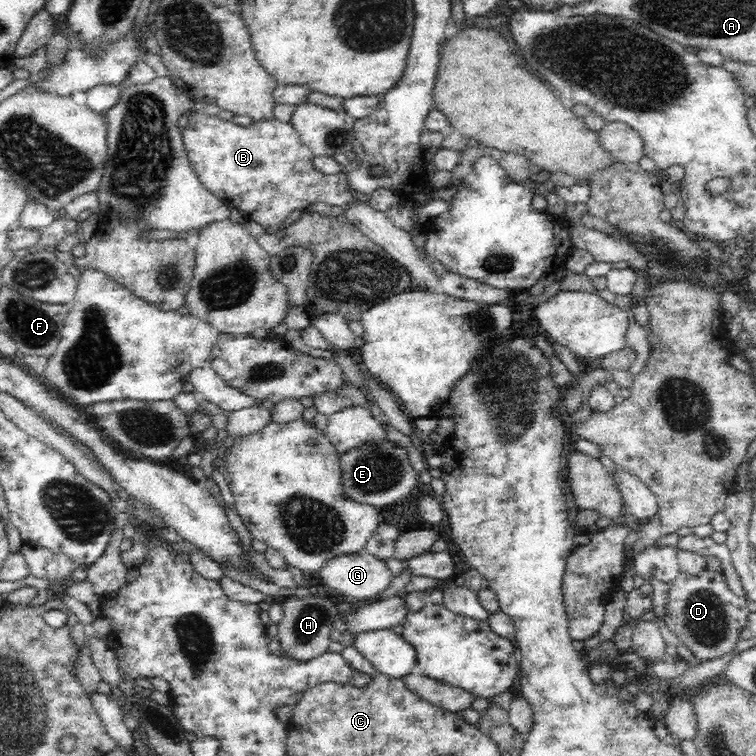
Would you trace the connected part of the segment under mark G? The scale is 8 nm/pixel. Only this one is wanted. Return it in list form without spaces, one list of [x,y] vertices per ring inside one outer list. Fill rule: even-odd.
[[[364,551],[333,558],[319,570],[318,576],[324,583],[324,587],[337,596],[350,596],[350,598],[356,598],[366,604],[372,603],[372,600],[378,600],[380,594],[388,588],[392,581],[384,559],[378,559]]]

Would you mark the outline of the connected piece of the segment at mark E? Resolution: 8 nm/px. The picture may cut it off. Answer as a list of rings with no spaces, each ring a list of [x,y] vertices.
[[[390,440],[380,443],[371,441],[338,453],[338,456],[342,497],[375,506],[380,510],[407,497],[418,484],[419,472],[422,470],[422,466],[415,466],[410,462],[408,452],[404,448],[398,447]]]

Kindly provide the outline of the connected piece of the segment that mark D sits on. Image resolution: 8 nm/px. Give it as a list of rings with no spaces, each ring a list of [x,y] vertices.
[[[707,568],[698,574],[680,572],[669,583],[664,623],[700,662],[713,661],[736,648],[751,613],[747,599],[730,590],[722,572],[712,572]]]

